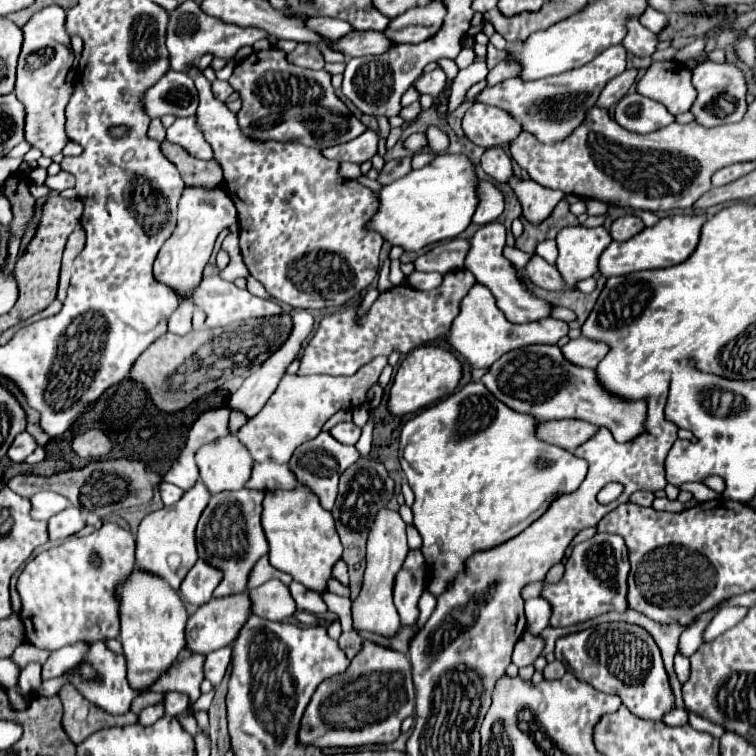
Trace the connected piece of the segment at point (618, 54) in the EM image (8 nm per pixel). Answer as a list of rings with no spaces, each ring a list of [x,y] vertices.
[[[617,44],[607,48],[581,68],[531,82],[521,82],[519,78],[511,78],[497,86],[485,88],[475,100],[505,110],[521,124],[525,132],[533,132],[535,138],[541,142],[561,142],[571,134],[571,130],[577,130],[577,126],[581,126],[585,114],[595,106],[605,84],[625,70],[625,56],[627,56],[625,48]]]

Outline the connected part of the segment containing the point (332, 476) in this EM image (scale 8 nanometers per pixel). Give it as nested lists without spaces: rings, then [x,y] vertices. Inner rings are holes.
[[[321,432],[317,438],[301,444],[293,452],[293,458],[289,460],[289,468],[293,470],[295,478],[301,484],[309,486],[319,496],[321,506],[325,510],[331,510],[333,502],[335,502],[335,496],[337,496],[337,482],[339,482],[341,472],[347,470],[357,460],[359,460],[359,452],[355,450],[355,446],[345,446],[345,444],[337,442],[329,432]]]

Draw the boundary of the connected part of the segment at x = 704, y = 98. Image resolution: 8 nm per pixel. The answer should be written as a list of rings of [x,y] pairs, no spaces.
[[[703,60],[693,68],[693,86],[697,90],[697,98],[691,106],[691,114],[695,116],[695,122],[713,128],[723,124],[735,124],[741,122],[741,118],[747,112],[747,80],[741,68],[737,68],[733,62],[713,62]]]

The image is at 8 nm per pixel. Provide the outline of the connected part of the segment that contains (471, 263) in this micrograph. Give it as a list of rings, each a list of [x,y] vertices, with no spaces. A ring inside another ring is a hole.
[[[503,224],[481,226],[475,232],[475,236],[469,240],[469,244],[471,244],[471,248],[465,258],[465,268],[469,272],[473,272],[477,282],[485,284],[493,292],[493,296],[497,298],[497,306],[505,312],[509,322],[531,322],[531,320],[539,320],[539,318],[549,316],[551,304],[525,292],[525,288],[521,286],[521,282],[515,276],[513,264],[503,258],[503,246],[505,246],[505,226]]]

